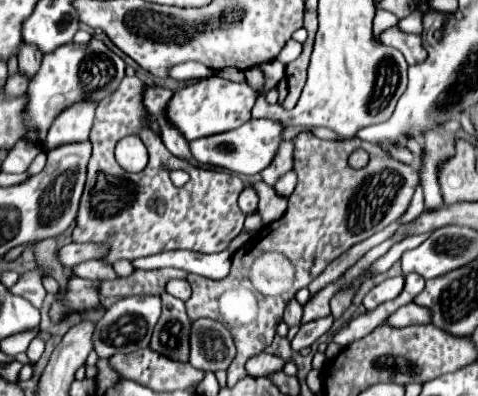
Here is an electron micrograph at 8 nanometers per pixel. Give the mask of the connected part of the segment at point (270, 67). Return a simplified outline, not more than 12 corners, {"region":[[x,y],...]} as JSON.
{"region":[[277,60],[263,64],[265,92],[285,76]]}

